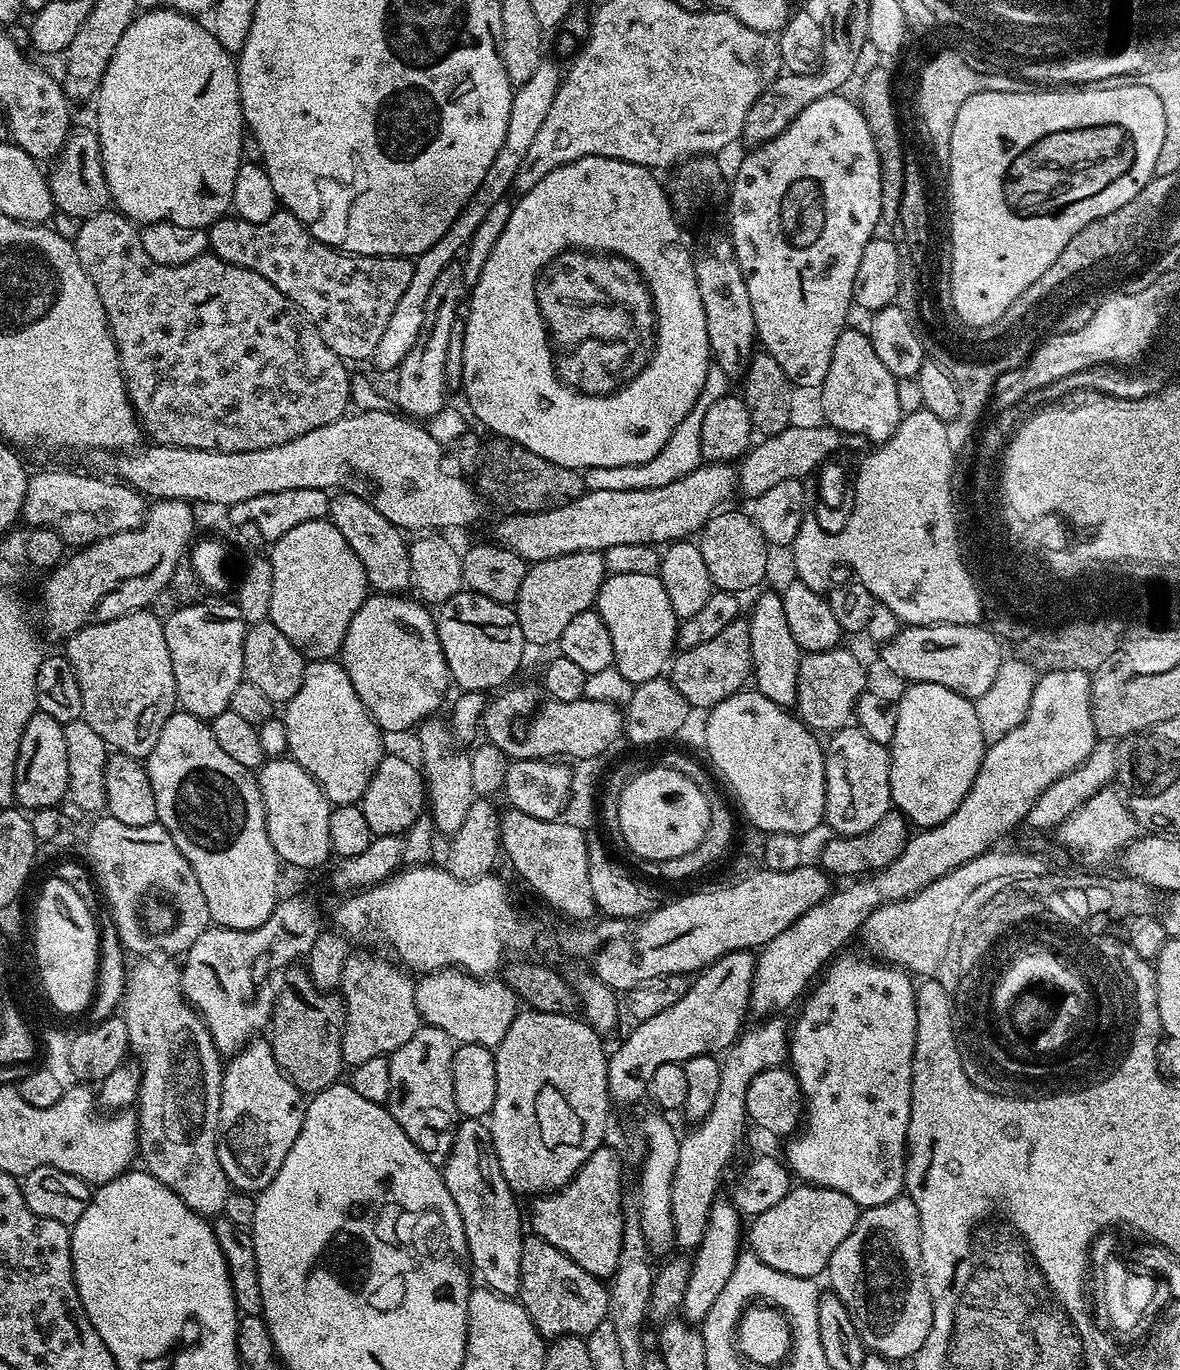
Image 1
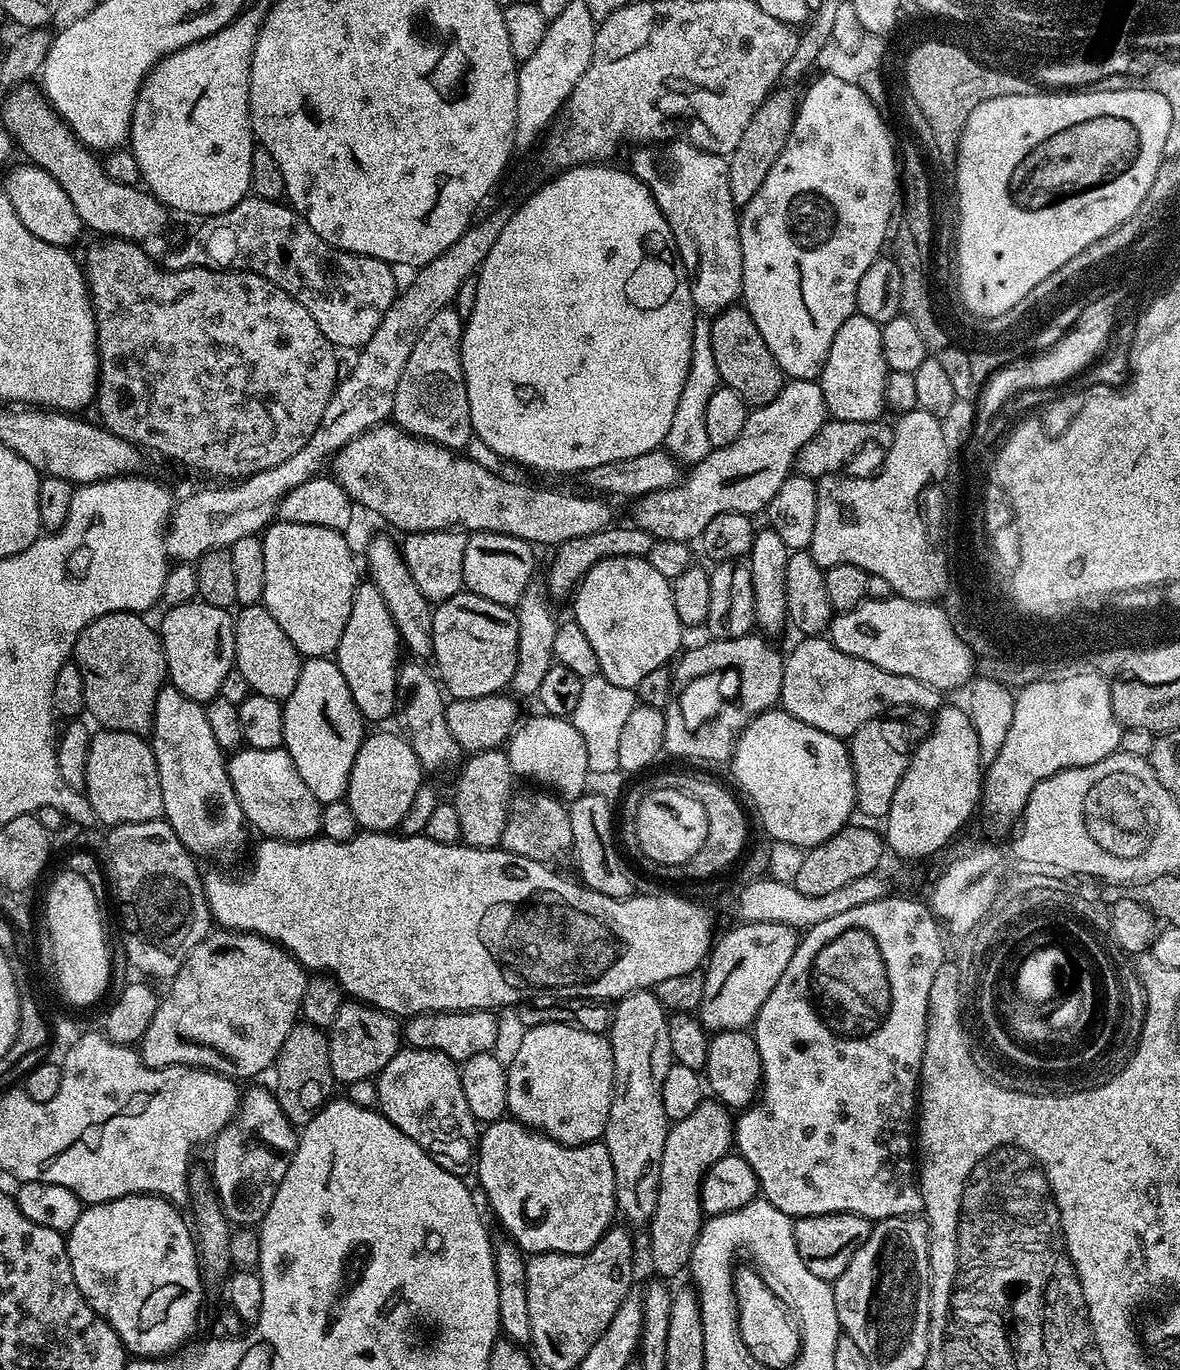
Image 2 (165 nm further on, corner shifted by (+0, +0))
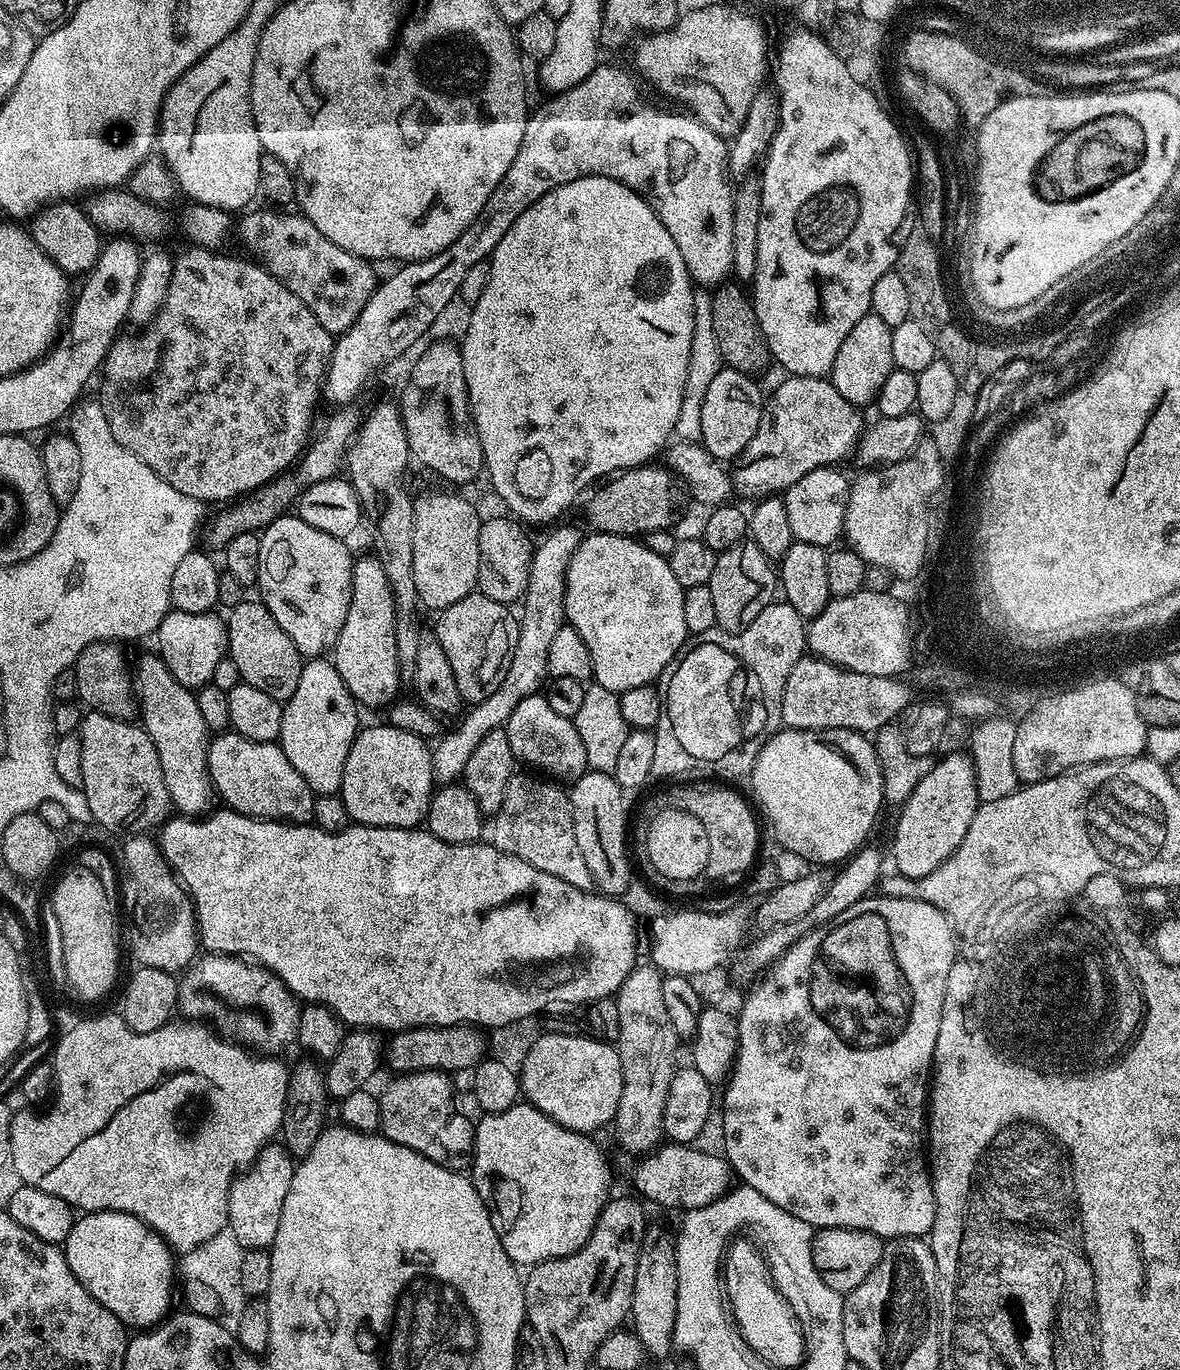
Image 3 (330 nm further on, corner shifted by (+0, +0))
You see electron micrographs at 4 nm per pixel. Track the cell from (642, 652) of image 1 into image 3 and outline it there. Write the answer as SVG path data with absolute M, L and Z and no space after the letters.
M593 531L585 535L574 558L570 558L564 586L564 614L567 623L582 634L586 650L590 650L595 683L619 694L634 690L634 686L652 684L660 675L661 679L690 636L686 630L686 613L682 610L683 597L684 588L674 578L667 559L654 554L647 543L609 532Z

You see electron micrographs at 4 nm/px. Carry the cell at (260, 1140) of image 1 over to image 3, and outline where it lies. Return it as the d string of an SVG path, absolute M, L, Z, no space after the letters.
M273 1142L261 1152L251 1170L237 1179L232 1185L230 1206L228 1207L228 1227L232 1228L238 1242L245 1250L268 1250L278 1234L278 1218L282 1218L282 1204L286 1202L286 1190L290 1190L290 1182L294 1171L293 1157L289 1156L288 1149L279 1143Z

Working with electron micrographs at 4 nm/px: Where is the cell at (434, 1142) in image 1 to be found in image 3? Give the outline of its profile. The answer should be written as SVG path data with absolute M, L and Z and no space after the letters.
M410 1072L395 1077L396 1081L379 1093L379 1131L388 1140L398 1142L444 1168L464 1170L474 1155L474 1124L456 1112L452 1084L442 1072Z

